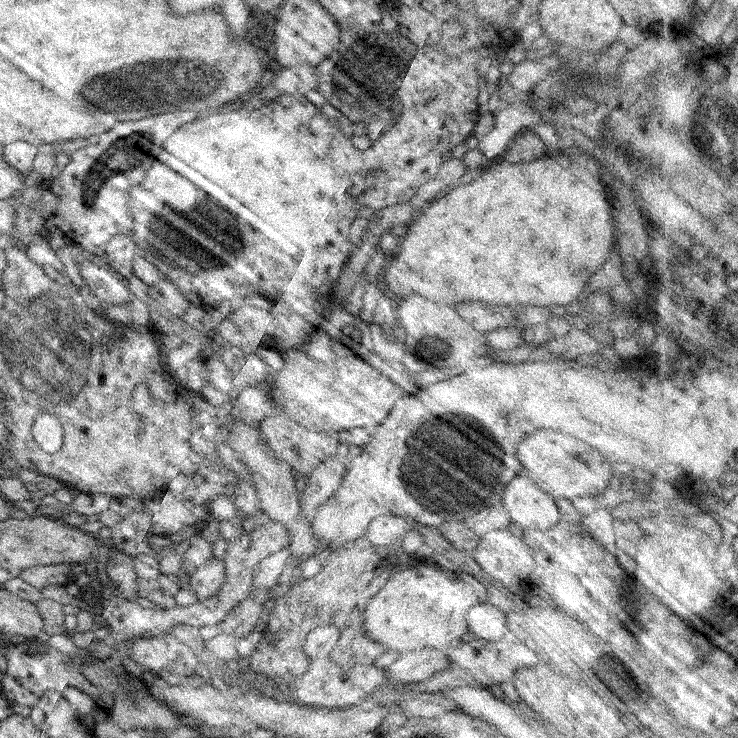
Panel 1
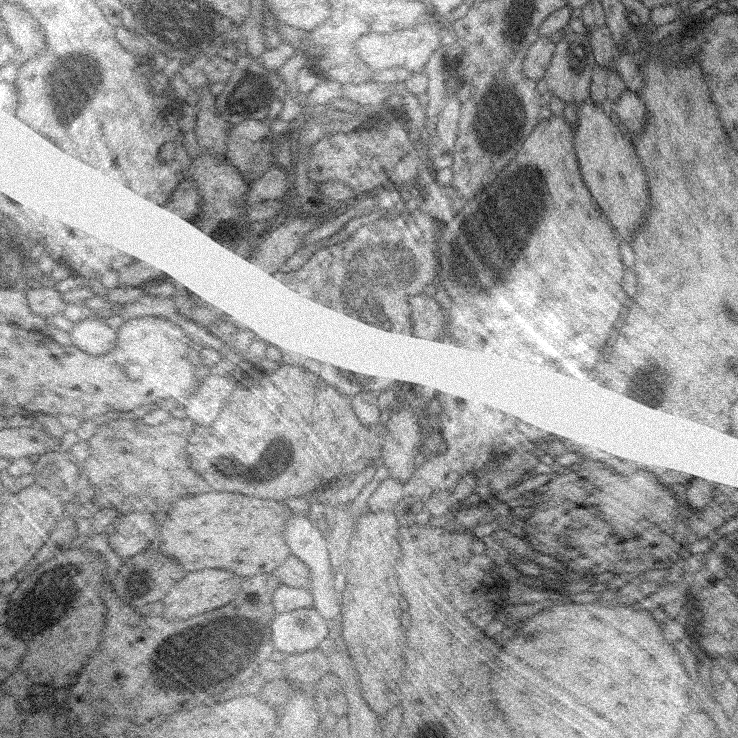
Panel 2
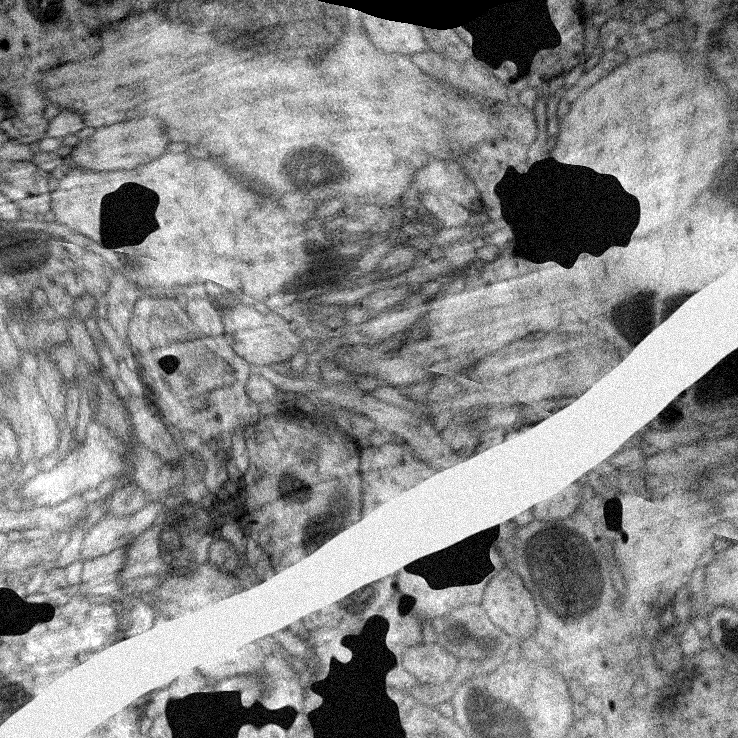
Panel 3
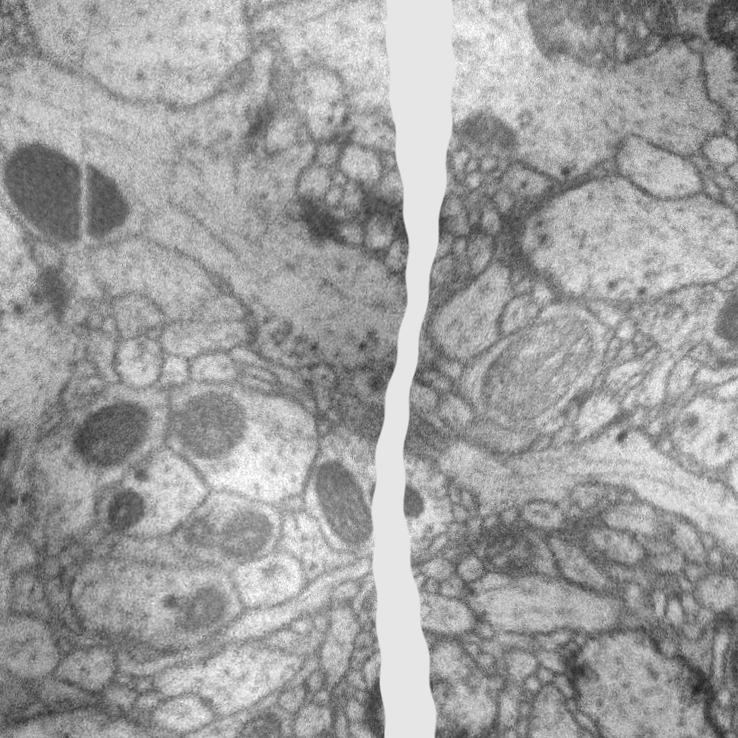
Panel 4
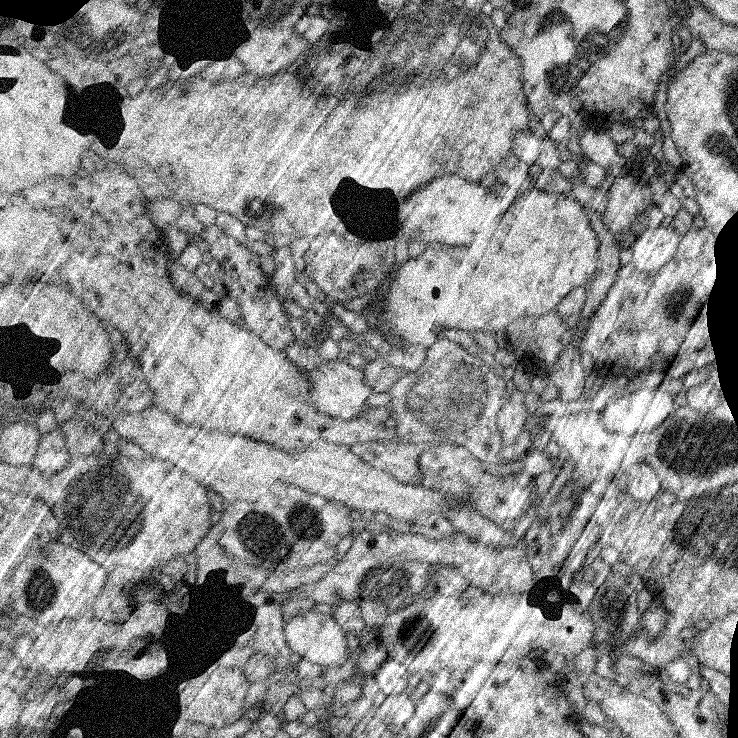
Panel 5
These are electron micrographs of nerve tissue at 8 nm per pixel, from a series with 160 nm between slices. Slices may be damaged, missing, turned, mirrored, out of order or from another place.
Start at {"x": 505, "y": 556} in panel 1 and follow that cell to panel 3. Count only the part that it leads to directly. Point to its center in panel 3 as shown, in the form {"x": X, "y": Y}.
{"x": 507, "y": 605}

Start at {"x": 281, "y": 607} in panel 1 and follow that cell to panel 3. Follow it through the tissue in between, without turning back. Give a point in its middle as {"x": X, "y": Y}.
{"x": 343, "y": 656}

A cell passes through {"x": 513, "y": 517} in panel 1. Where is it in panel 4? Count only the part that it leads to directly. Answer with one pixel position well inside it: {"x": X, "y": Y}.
{"x": 139, "y": 361}

